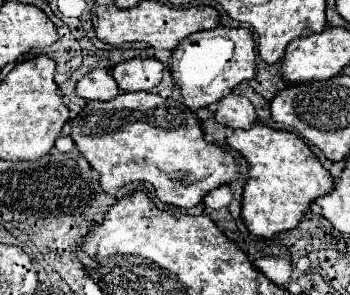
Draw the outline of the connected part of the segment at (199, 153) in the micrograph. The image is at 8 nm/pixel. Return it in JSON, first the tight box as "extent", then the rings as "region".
{"extent":[71,91,239,209],"region":[[[137,91],[137,93],[121,93],[111,101],[89,101],[81,109],[81,113],[71,121],[71,129],[73,129],[71,139],[75,141],[79,153],[89,161],[93,169],[101,173],[101,187],[109,195],[115,195],[127,183],[141,179],[149,181],[155,187],[163,203],[181,209],[191,209],[209,191],[225,183],[231,183],[239,173],[237,163],[225,165],[225,151],[217,143],[205,141],[201,123],[187,105],[175,99],[163,99],[161,95],[155,93]]]}

